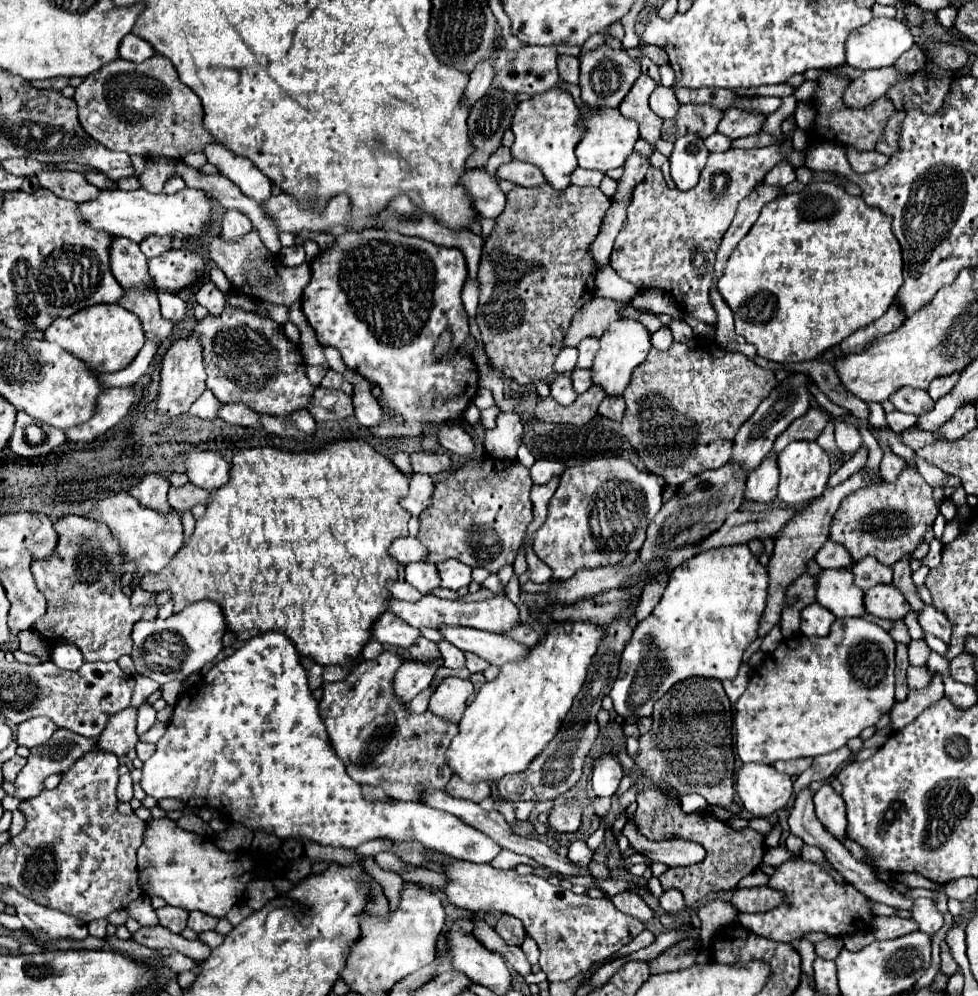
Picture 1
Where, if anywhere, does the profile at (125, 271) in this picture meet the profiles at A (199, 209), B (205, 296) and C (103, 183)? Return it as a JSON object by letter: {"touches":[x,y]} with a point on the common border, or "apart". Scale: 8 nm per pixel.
{"A":{"touches":[126,238]},"B":"apart","C":"apart"}

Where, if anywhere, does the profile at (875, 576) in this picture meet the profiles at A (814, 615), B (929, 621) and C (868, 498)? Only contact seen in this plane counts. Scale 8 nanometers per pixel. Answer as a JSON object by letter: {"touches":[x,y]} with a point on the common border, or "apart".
{"A":"apart","B":"apart","C":{"touches":[875,558]}}

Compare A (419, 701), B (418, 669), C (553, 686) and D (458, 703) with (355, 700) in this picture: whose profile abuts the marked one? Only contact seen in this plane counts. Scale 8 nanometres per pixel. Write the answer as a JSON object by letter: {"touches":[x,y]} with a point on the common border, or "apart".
{"A":{"touches":[414,713]},"B":{"touches":[393,686]},"C":{"touches":[447,749]},"D":{"touches":[441,717]}}

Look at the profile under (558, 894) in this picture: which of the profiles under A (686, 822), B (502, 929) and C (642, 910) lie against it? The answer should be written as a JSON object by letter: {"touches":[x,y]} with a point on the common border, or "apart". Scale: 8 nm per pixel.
{"A":"apart","B":{"touches":[518,919]},"C":{"touches":[627,914]}}

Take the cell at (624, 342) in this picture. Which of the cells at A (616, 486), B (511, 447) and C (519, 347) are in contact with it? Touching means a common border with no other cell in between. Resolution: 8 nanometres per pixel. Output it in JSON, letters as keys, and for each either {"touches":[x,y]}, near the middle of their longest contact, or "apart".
{"A":"apart","B":"apart","C":"apart"}

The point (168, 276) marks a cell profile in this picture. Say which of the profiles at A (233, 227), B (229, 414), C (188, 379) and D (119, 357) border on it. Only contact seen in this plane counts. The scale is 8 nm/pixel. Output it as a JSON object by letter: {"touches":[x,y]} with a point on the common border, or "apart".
{"A":"apart","B":"apart","C":"apart","D":"apart"}

